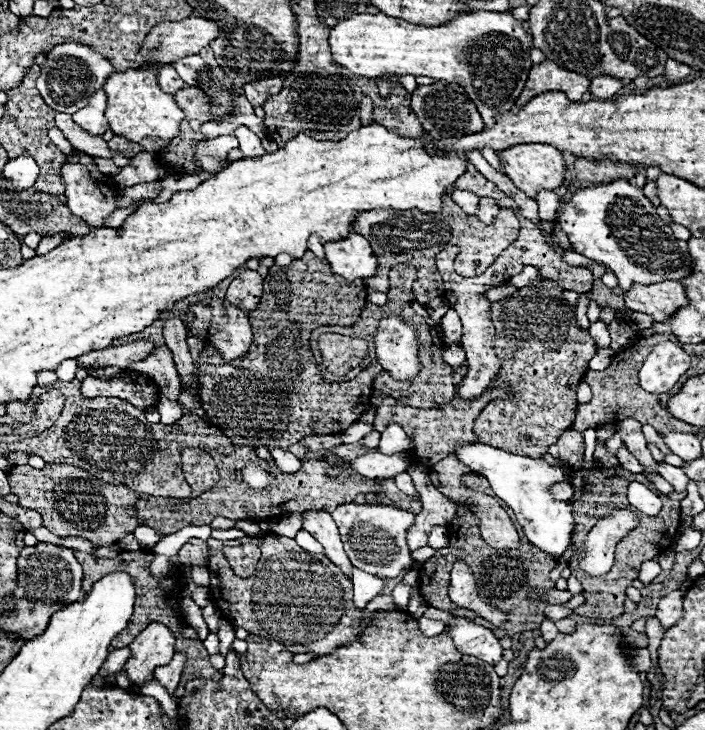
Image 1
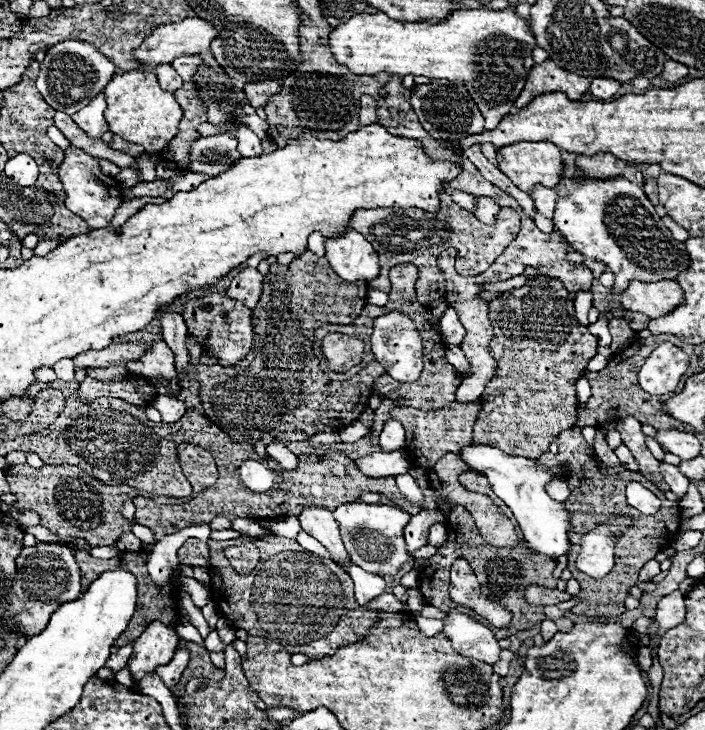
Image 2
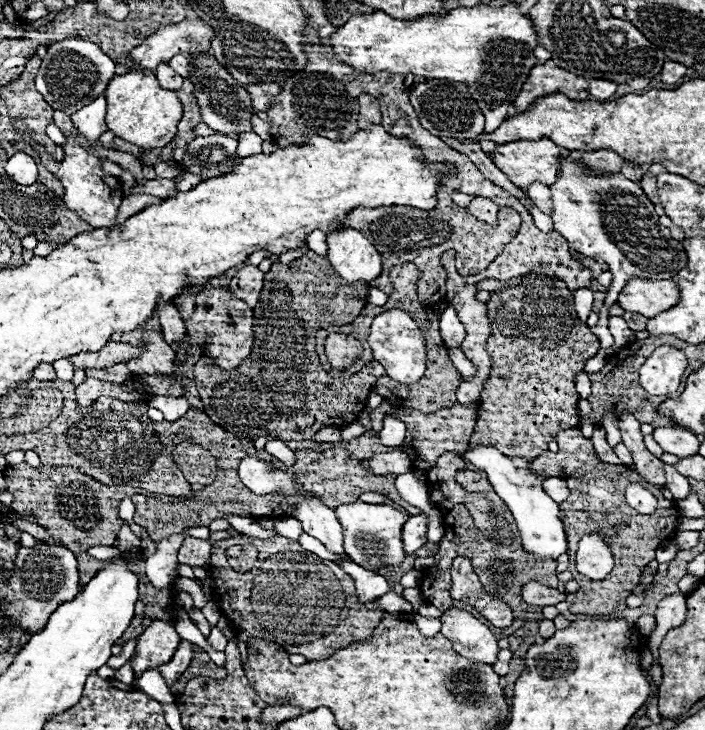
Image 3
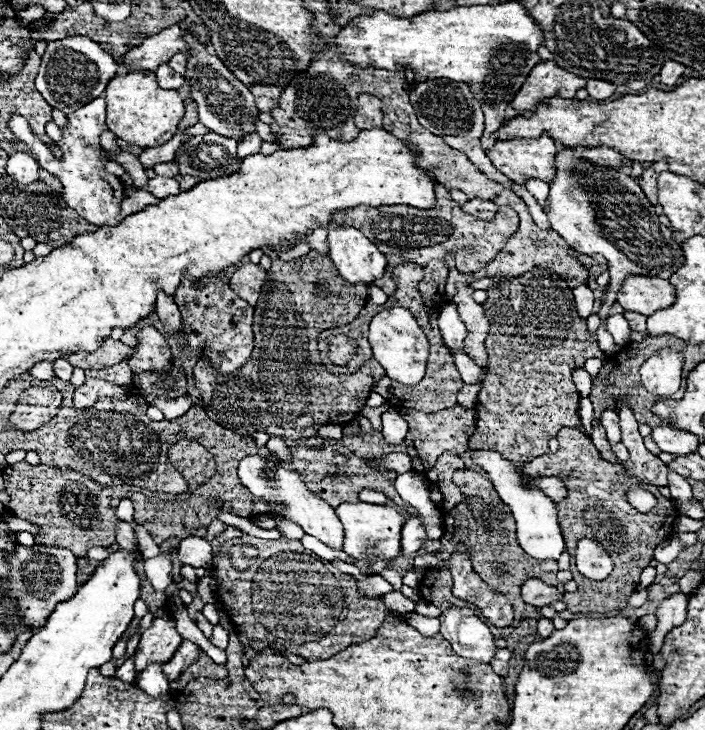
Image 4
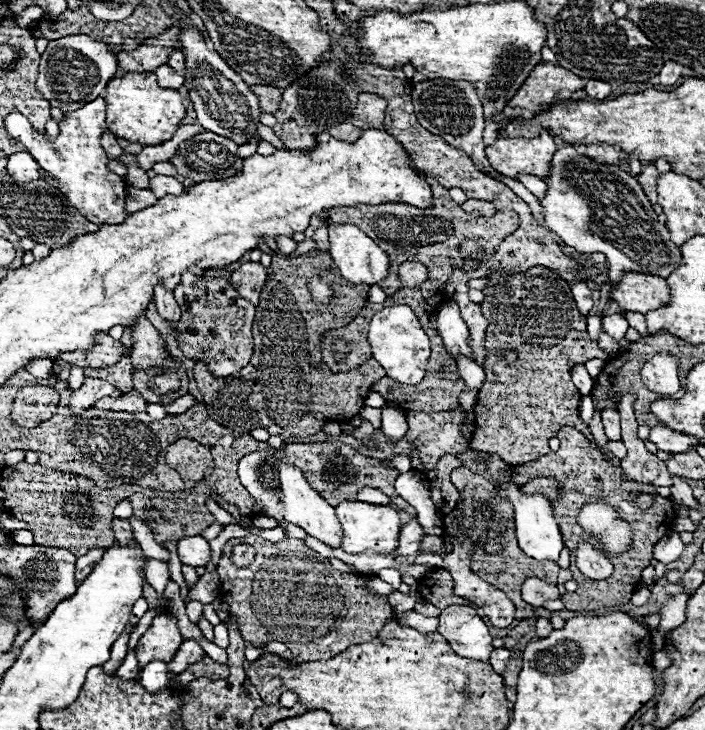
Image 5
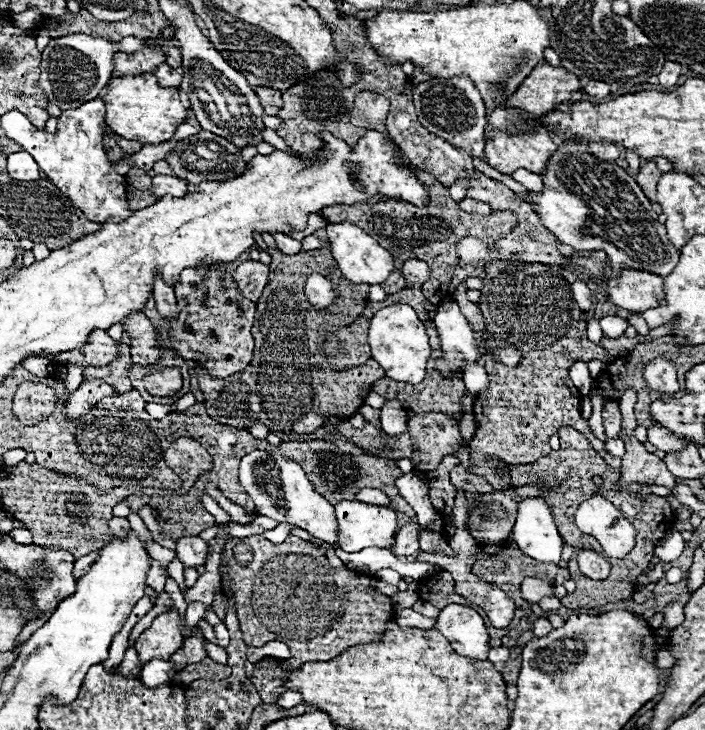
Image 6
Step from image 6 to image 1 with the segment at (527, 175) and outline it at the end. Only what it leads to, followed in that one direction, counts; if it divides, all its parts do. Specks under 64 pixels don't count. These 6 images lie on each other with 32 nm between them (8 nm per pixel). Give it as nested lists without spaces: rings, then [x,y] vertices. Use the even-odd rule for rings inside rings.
[[[540,190],[534,200],[536,200],[536,204],[538,204],[538,214],[540,214],[540,218],[554,222],[554,214],[556,214],[556,210],[558,210],[558,200],[560,200],[558,194],[556,194],[556,192],[550,192],[550,190]]]

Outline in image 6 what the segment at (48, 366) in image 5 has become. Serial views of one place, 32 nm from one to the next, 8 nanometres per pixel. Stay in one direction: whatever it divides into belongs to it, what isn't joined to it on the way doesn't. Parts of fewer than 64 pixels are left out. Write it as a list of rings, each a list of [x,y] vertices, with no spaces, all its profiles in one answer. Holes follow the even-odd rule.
[[[26,356],[22,360],[22,366],[32,372],[34,376],[40,376],[40,378],[48,378],[50,372],[52,372],[52,362],[48,362],[46,358],[42,356]]]

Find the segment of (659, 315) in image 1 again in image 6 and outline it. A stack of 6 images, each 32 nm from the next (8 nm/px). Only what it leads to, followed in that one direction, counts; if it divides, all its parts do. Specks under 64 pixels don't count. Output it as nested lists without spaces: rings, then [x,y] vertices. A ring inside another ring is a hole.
[[[622,268],[616,276],[606,278],[608,300],[620,308],[632,312],[644,312],[658,306],[658,298],[664,298],[664,278],[658,274]]]

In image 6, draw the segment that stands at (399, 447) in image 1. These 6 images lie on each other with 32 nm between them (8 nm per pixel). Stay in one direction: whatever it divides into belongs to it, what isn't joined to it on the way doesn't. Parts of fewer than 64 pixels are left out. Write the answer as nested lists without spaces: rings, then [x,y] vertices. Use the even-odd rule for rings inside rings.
[[[386,400],[382,410],[380,410],[380,426],[386,434],[390,436],[398,436],[402,432],[406,432],[406,410],[402,408],[402,404],[398,400]]]

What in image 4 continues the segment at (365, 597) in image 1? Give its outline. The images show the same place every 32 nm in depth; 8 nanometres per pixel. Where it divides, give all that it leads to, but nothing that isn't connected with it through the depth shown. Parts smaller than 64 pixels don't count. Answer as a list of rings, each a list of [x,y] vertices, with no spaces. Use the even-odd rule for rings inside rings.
[[[332,560],[332,564],[334,564],[338,570],[352,574],[352,576],[358,580],[360,592],[364,592],[366,596],[368,596],[368,594],[372,594],[372,596],[384,596],[384,594],[388,594],[388,592],[394,590],[392,584],[388,584],[388,582],[386,582],[382,576],[378,576],[378,574],[366,574],[366,572],[358,570],[354,564],[346,564],[346,562],[342,562],[342,560]]]

